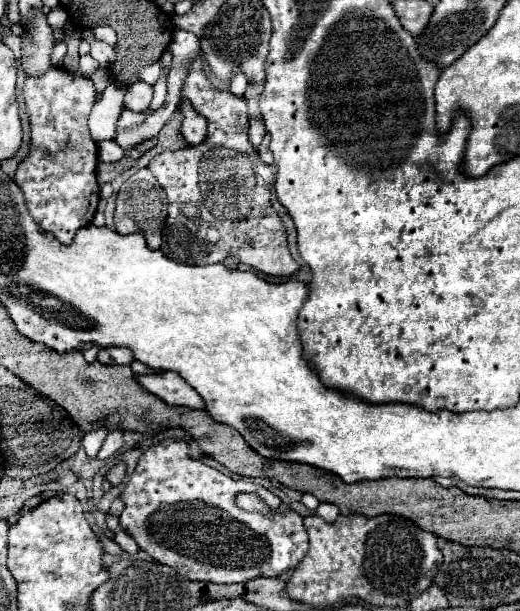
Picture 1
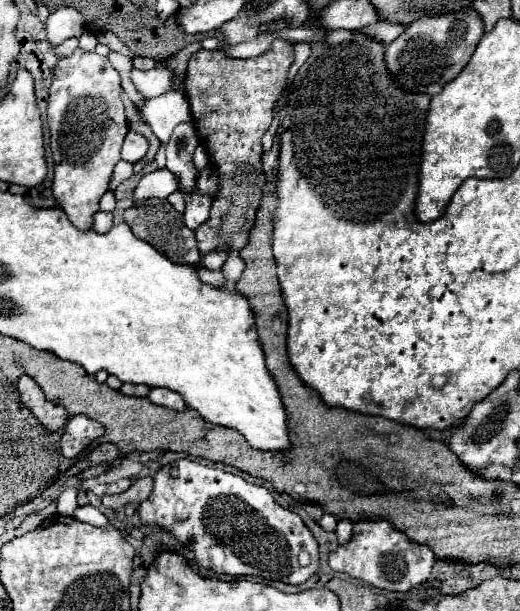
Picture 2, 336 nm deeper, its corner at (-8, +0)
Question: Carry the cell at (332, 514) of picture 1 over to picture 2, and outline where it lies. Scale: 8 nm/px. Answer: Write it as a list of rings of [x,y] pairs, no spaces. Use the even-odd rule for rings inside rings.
[[[338,521],[338,527],[336,527],[336,535],[338,535],[338,541],[340,545],[348,543],[352,539],[352,521]]]

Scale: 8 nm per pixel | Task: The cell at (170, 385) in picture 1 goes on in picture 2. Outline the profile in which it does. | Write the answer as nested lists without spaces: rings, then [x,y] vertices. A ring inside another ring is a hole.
[[[150,389],[148,399],[152,399],[152,403],[174,409],[174,411],[182,411],[186,407],[186,403],[182,403],[182,397],[178,397],[178,393],[170,391],[170,389]]]

